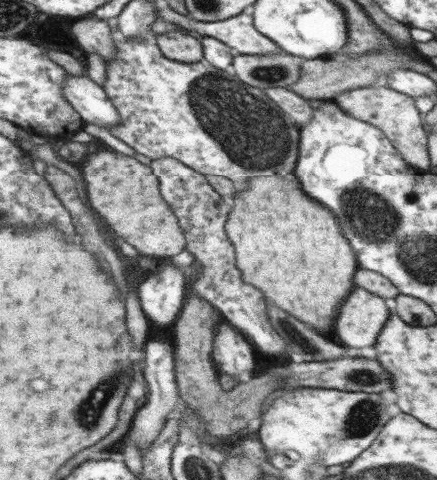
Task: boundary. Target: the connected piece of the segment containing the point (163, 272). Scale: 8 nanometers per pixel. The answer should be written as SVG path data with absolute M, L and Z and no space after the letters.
M169 260L158 261L157 272L149 274L135 287L143 315L153 326L165 328L182 308L185 278Z

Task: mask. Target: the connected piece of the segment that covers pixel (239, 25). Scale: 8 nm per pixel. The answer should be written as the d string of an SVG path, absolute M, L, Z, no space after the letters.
M164 7L157 9L157 20L171 22L187 31L194 30L202 36L215 38L237 55L265 56L275 54L279 49L269 38L256 30L251 14L237 14L236 17L215 22L197 22Z

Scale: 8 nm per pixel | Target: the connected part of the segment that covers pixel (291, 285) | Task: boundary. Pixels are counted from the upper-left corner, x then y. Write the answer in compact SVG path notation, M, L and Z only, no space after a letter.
M292 173L285 174L285 176L273 175L247 178L247 182L245 183L247 183L247 188L245 188L243 192L236 189L235 194L233 194L233 207L228 214L227 224L224 226L229 243L232 243L237 271L240 272L243 282L257 288L257 290L261 290L261 294L265 296L265 300L271 300L277 308L281 308L283 312L295 316L299 322L311 324L309 328L313 328L315 332L327 334L327 332L331 330L331 324L333 324L333 320L335 320L335 316L337 316L337 310L339 310L343 298L345 298L345 296L351 292L351 288L353 288L354 282L351 282L351 278L355 278L353 275L355 256L353 256L353 250L349 247L349 244L345 244L345 238L339 234L339 224L337 224L335 216L333 216L327 208L309 198L309 196L301 190L299 180L297 180Z

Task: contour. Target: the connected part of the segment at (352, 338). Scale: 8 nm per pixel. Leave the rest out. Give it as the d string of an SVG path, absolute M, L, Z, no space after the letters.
M357 287L345 298L345 310L337 318L337 336L345 346L355 349L374 346L389 318L389 310L380 295Z

